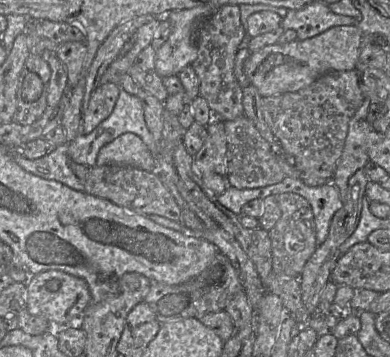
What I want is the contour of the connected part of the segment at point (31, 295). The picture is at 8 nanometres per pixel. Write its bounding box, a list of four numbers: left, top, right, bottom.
[26,270,91,328]

